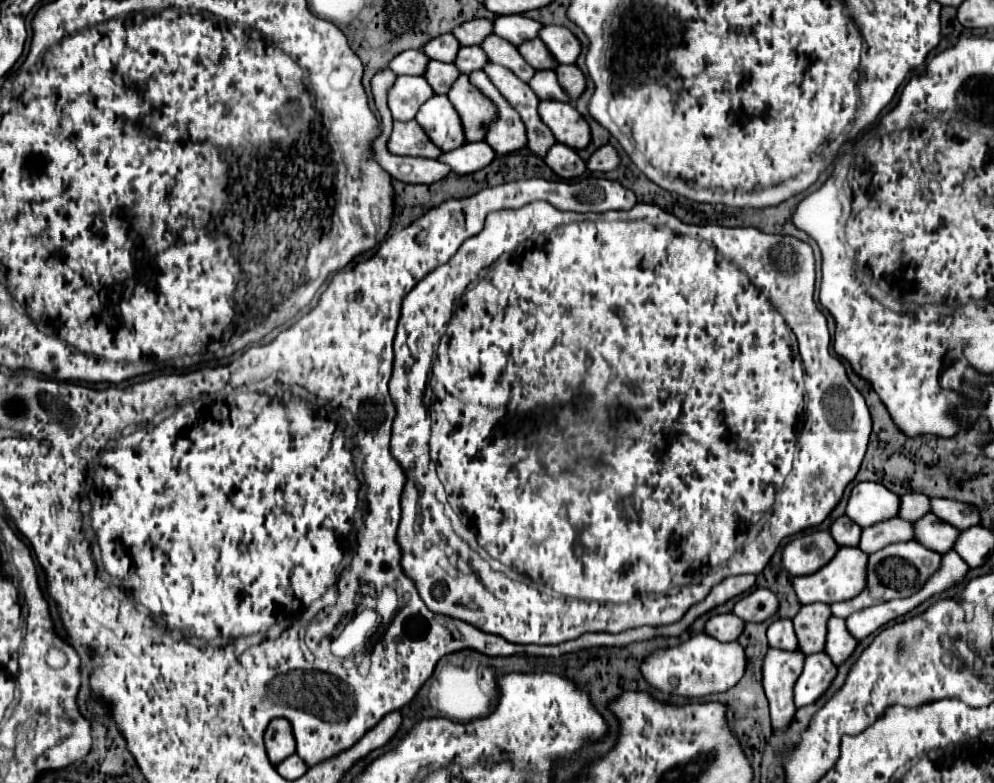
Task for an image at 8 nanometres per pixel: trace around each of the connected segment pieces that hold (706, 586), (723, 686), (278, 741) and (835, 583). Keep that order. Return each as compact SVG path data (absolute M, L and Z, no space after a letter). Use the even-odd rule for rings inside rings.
M538 200L518 210L488 214L484 230L476 238L464 241L444 266L426 274L422 282L404 296L394 338L390 396L396 404L396 418L392 428L392 456L408 474L402 492L398 544L402 548L402 568L406 576L414 580L424 604L436 614L470 622L482 632L502 636L514 644L560 644L584 632L618 634L634 626L672 624L692 604L704 600L710 588L722 578L762 572L782 538L822 524L860 468L872 420L864 396L852 386L846 374L846 366L838 356L830 354L826 316L814 302L814 266L812 246L794 236L766 234L753 227L692 226L654 204L636 204L626 212L596 214L562 212ZM448 520L464 541L468 542L468 536L473 536L468 545L492 570L499 572L490 572L488 566L482 570L482 564L480 568L476 564L474 570L458 570L456 576L448 576L442 570L438 562L444 558L448 542L440 528L444 528L442 522ZM710 572L718 572L718 580L708 580ZM523 580L542 584L544 588L538 590L524 584Z
M696 634L678 646L658 648L640 660L640 674L662 694L700 698L730 690L744 674L746 658L738 642L718 642L708 634Z
M276 718L268 724L266 734L264 734L264 744L266 744L266 754L274 766L278 766L284 758L296 752L296 742L292 736L290 722L284 718Z
M854 546L838 548L836 556L826 566L822 566L818 572L808 574L808 576L792 578L796 598L802 604L812 604L812 602L832 604L832 602L838 602L838 600L854 598L866 586L866 578L864 578L866 576L866 560L868 560L868 556L864 552L860 552L858 548L854 548Z

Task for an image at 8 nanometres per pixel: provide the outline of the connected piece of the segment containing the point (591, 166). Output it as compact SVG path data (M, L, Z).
M602 146L588 158L586 168L590 172L608 172L608 170L614 170L618 162L620 162L618 152L612 146Z

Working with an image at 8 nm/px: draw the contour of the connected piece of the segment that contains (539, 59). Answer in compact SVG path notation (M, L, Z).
M534 38L534 40L528 40L528 42L522 42L518 46L522 58L534 68L534 70L546 70L546 68L556 68L550 52L546 50L546 46Z

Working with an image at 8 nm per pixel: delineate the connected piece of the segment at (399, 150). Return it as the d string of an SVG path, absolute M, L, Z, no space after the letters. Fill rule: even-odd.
M416 120L408 122L394 122L390 140L388 140L388 150L392 154L402 154L402 156L424 156L424 158L436 158L442 154L430 138L424 134L424 130L418 126Z

